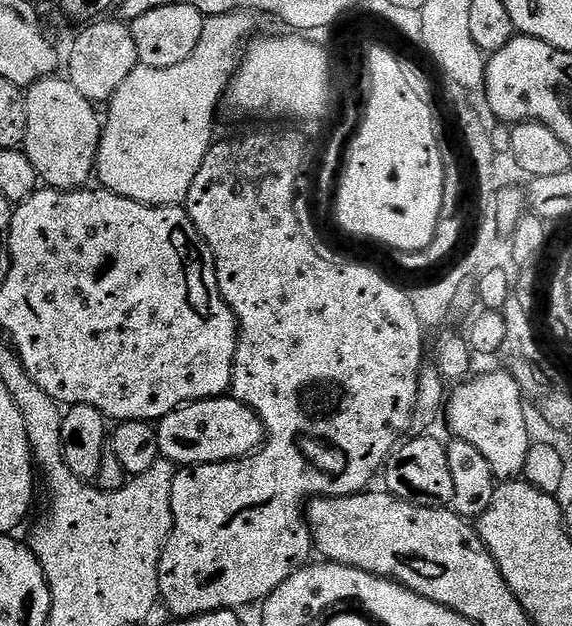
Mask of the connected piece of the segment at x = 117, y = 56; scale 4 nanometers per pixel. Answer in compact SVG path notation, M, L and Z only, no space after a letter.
M98 19L86 24L82 28L85 30L74 39L73 46L69 49L69 73L67 72L67 79L75 87L75 91L79 91L79 95L83 95L83 99L94 103L112 101L115 91L119 91L119 87L123 87L127 75L131 75L131 71L135 71L135 67L139 63L132 28L121 19L116 19L117 21L105 20L109 19Z

